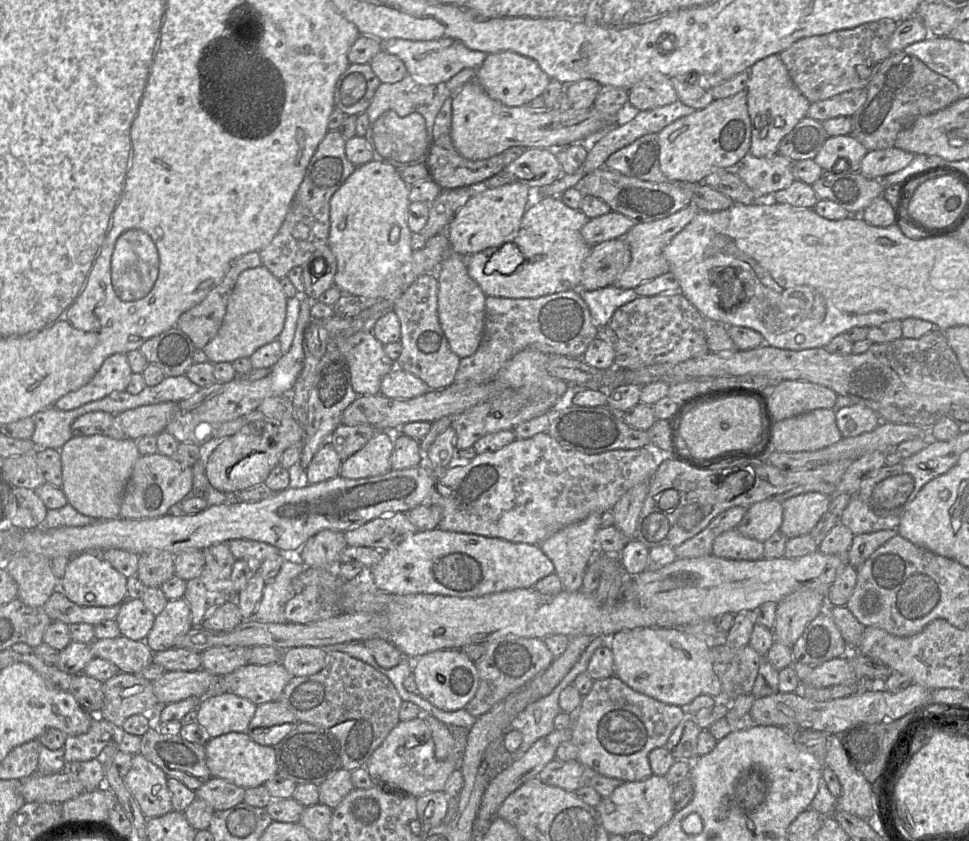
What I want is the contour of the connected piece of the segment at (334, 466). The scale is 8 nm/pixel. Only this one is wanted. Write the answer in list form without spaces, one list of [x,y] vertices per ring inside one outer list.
[[[330,442],[323,444],[305,469],[310,484],[322,482],[339,475],[342,460]]]

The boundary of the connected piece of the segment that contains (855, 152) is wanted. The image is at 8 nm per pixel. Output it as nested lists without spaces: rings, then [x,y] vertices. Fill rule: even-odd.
[[[850,135],[829,136],[814,157],[823,169],[834,172],[859,172],[868,150]]]

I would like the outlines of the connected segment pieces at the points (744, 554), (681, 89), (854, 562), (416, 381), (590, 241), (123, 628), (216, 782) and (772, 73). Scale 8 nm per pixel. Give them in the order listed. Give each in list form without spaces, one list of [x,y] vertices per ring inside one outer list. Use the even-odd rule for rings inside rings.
[[[732,529],[715,538],[711,555],[728,560],[757,561],[764,558],[764,544]]]
[[[692,74],[694,77],[689,77],[690,75],[673,77],[671,83],[679,101],[695,110],[703,109],[714,100],[712,91],[703,83],[699,75]]]
[[[897,529],[854,535],[852,544],[845,555],[845,563],[848,563],[855,568],[859,567],[880,546],[896,535],[898,535]]]
[[[396,367],[382,378],[380,385],[380,395],[389,398],[414,398],[430,390],[419,377]]]
[[[610,211],[602,216],[589,219],[582,227],[581,235],[588,245],[595,246],[605,241],[622,238],[635,223],[621,213]]]
[[[126,599],[120,605],[116,617],[120,632],[134,641],[145,641],[156,616],[145,606],[142,599]]]
[[[211,777],[195,791],[196,797],[206,801],[215,811],[229,809],[244,800],[245,789],[222,778]]]
[[[779,54],[757,61],[747,71],[747,110],[751,121],[749,154],[757,158],[772,156],[777,153],[781,140],[807,116],[810,102],[794,85]]]

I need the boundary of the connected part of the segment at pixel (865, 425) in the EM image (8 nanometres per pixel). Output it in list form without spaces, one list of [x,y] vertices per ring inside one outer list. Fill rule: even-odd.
[[[858,403],[839,409],[835,415],[843,438],[871,432],[882,422],[874,410]]]

